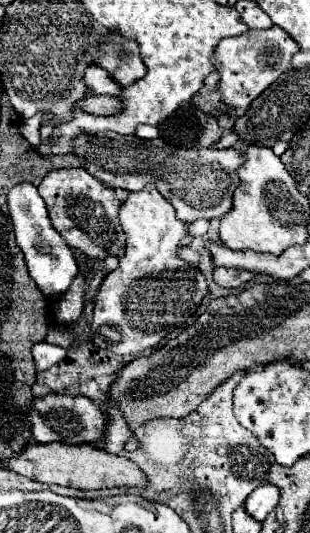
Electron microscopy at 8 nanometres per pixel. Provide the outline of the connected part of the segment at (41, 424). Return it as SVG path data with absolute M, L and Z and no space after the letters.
M46 394L34 398L28 406L30 432L36 442L64 442L64 444L90 444L104 438L104 428L108 420L104 412L86 396L68 396L68 394Z

